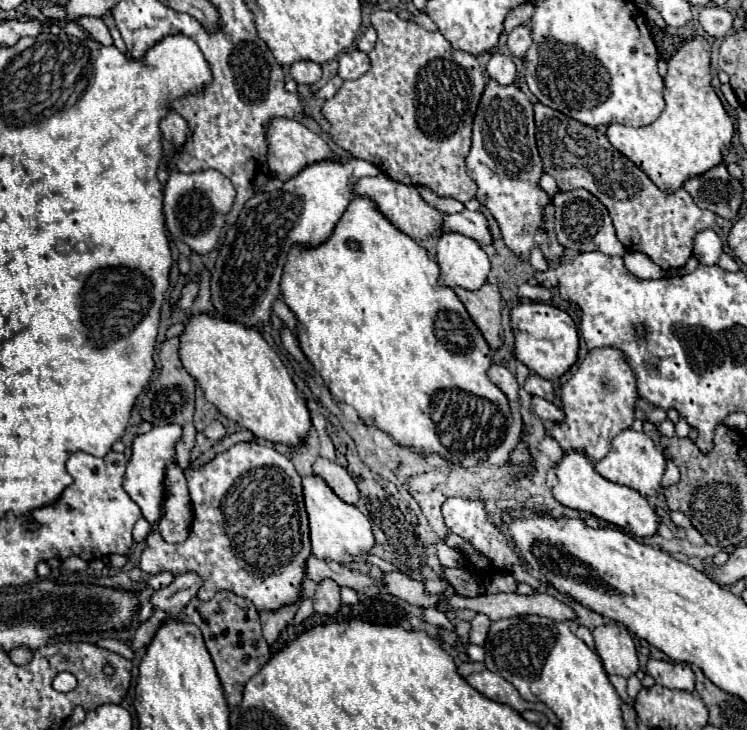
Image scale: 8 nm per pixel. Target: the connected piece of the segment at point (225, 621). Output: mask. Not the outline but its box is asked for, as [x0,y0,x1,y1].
[182,590,270,708]

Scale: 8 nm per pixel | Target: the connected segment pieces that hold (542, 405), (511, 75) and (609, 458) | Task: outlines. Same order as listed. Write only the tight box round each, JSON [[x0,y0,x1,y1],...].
[[532,396,564,422],[486,54,516,86],[596,428,664,496]]

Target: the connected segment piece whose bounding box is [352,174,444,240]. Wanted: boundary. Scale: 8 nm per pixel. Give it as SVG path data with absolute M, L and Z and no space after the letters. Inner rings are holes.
M378 174L378 176L364 176L360 178L356 184L354 184L354 190L352 190L354 196L362 196L362 198L370 198L376 208L400 230L404 232L406 236L414 238L414 240L420 240L420 238L428 238L432 234L438 232L440 224L442 224L442 218L444 214L440 210L436 210L434 206L426 204L418 190L412 186L412 184L400 184L400 182L394 182L392 178L384 176L384 174Z

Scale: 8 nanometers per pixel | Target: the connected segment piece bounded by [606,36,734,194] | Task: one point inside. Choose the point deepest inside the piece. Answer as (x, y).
(693, 134)

